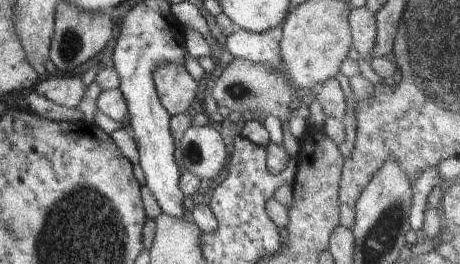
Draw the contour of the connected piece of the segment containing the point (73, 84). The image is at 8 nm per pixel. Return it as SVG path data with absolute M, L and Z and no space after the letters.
M69 73L64 77L58 74L53 76L37 84L37 93L67 109L78 107L88 89L81 79L82 75Z

